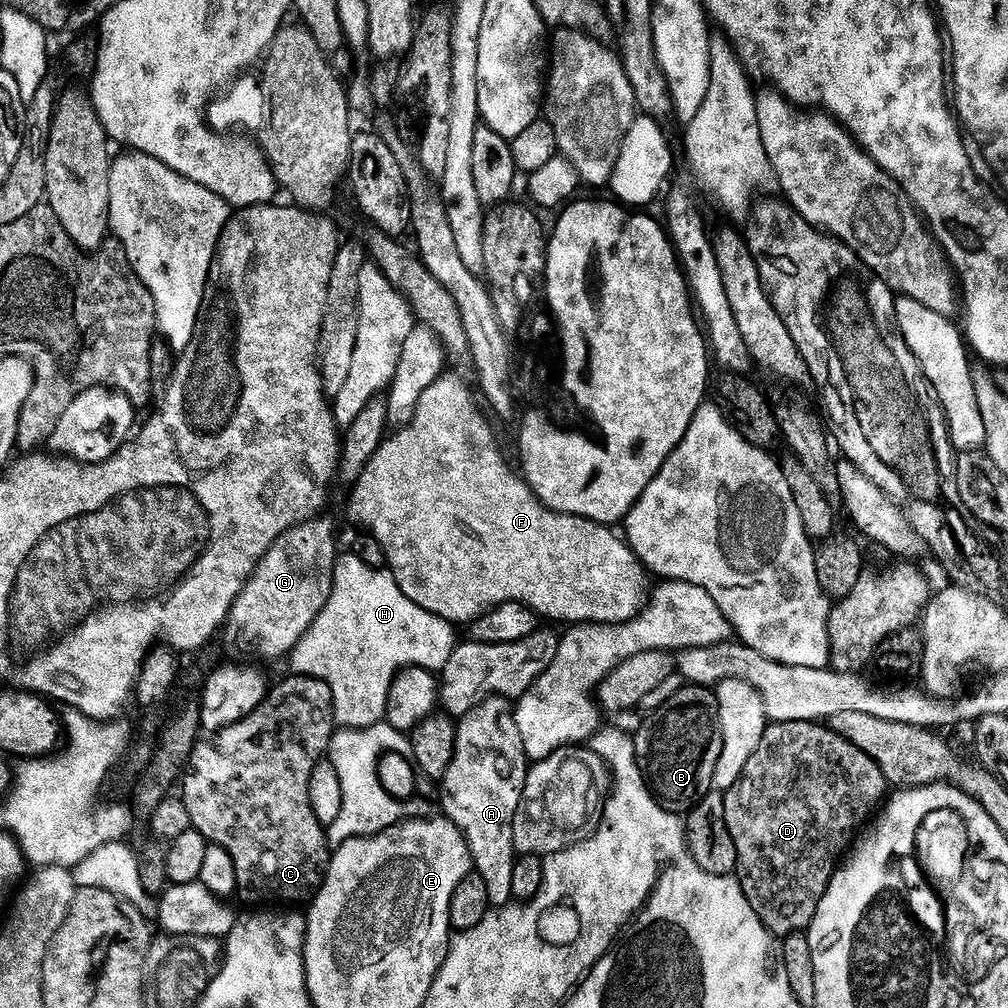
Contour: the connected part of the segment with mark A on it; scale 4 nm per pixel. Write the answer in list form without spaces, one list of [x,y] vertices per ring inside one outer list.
[[[489,695],[485,697],[482,704],[473,705],[471,709],[462,717],[459,717],[458,727],[456,729],[456,749],[454,750],[454,758],[450,762],[450,770],[446,770],[442,781],[444,793],[440,796],[440,804],[442,807],[443,815],[454,822],[454,826],[458,826],[460,836],[463,843],[468,849],[468,853],[472,855],[472,863],[475,871],[482,874],[482,882],[486,882],[486,894],[488,895],[488,903],[493,909],[499,910],[507,908],[513,903],[512,900],[512,883],[516,880],[516,860],[517,849],[514,845],[517,843],[518,837],[518,824],[516,828],[516,815],[521,815],[522,805],[524,804],[524,788],[530,783],[530,761],[524,752],[524,743],[522,742],[522,734],[518,730],[515,713],[512,709],[511,701],[503,695]]]

